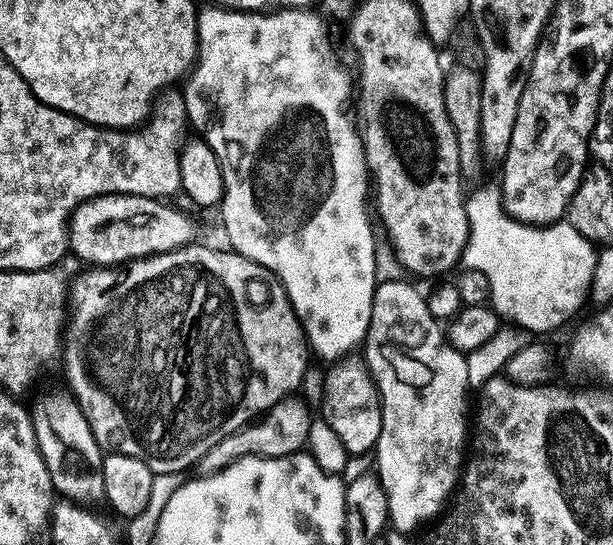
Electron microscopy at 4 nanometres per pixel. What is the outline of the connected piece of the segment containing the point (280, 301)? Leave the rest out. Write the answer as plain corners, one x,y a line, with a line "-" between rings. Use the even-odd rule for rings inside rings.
193,242
172,252
133,260
127,266
92,266
84,271
88,272
82,273
80,278
78,276
70,288
70,317
62,341
62,361
68,384
72,387
71,395
86,414
86,422
90,422
90,430
94,430
94,438
105,453
117,452
138,458
146,462
154,474
184,472
188,467
196,466
216,442
264,416
276,403
291,397
301,387
303,372
310,365
310,349
304,339
304,328
275,274
258,266
258,262
250,262
250,258
231,250
215,252
212,248
203,248
200,242

